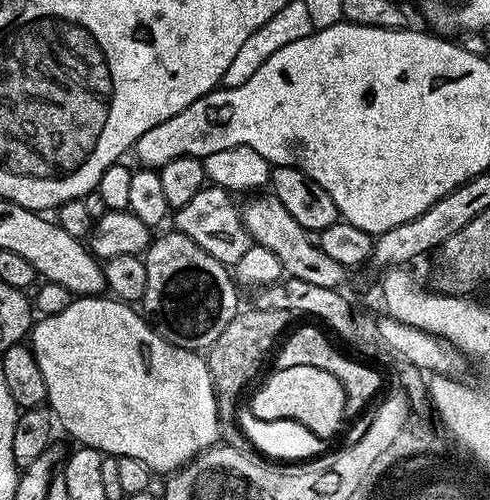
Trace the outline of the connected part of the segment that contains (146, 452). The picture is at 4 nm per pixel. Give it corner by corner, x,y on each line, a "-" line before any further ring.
107,295
81,296
73,298
70,306
58,314
40,316
32,325
30,333
30,347
34,358
38,362
38,370
42,370
42,382
46,382
46,401
55,423
60,424
73,436
77,445
86,448
96,448
102,454
109,456
125,456
126,458
138,458
146,462
146,466
153,473
171,474
183,464
189,464
200,452
213,447
220,440
220,419
216,409
216,387
212,384
208,361
199,351
191,348
179,348
170,341
163,340
157,334
155,328
148,323
147,319
133,305
125,304
123,300
109,298

